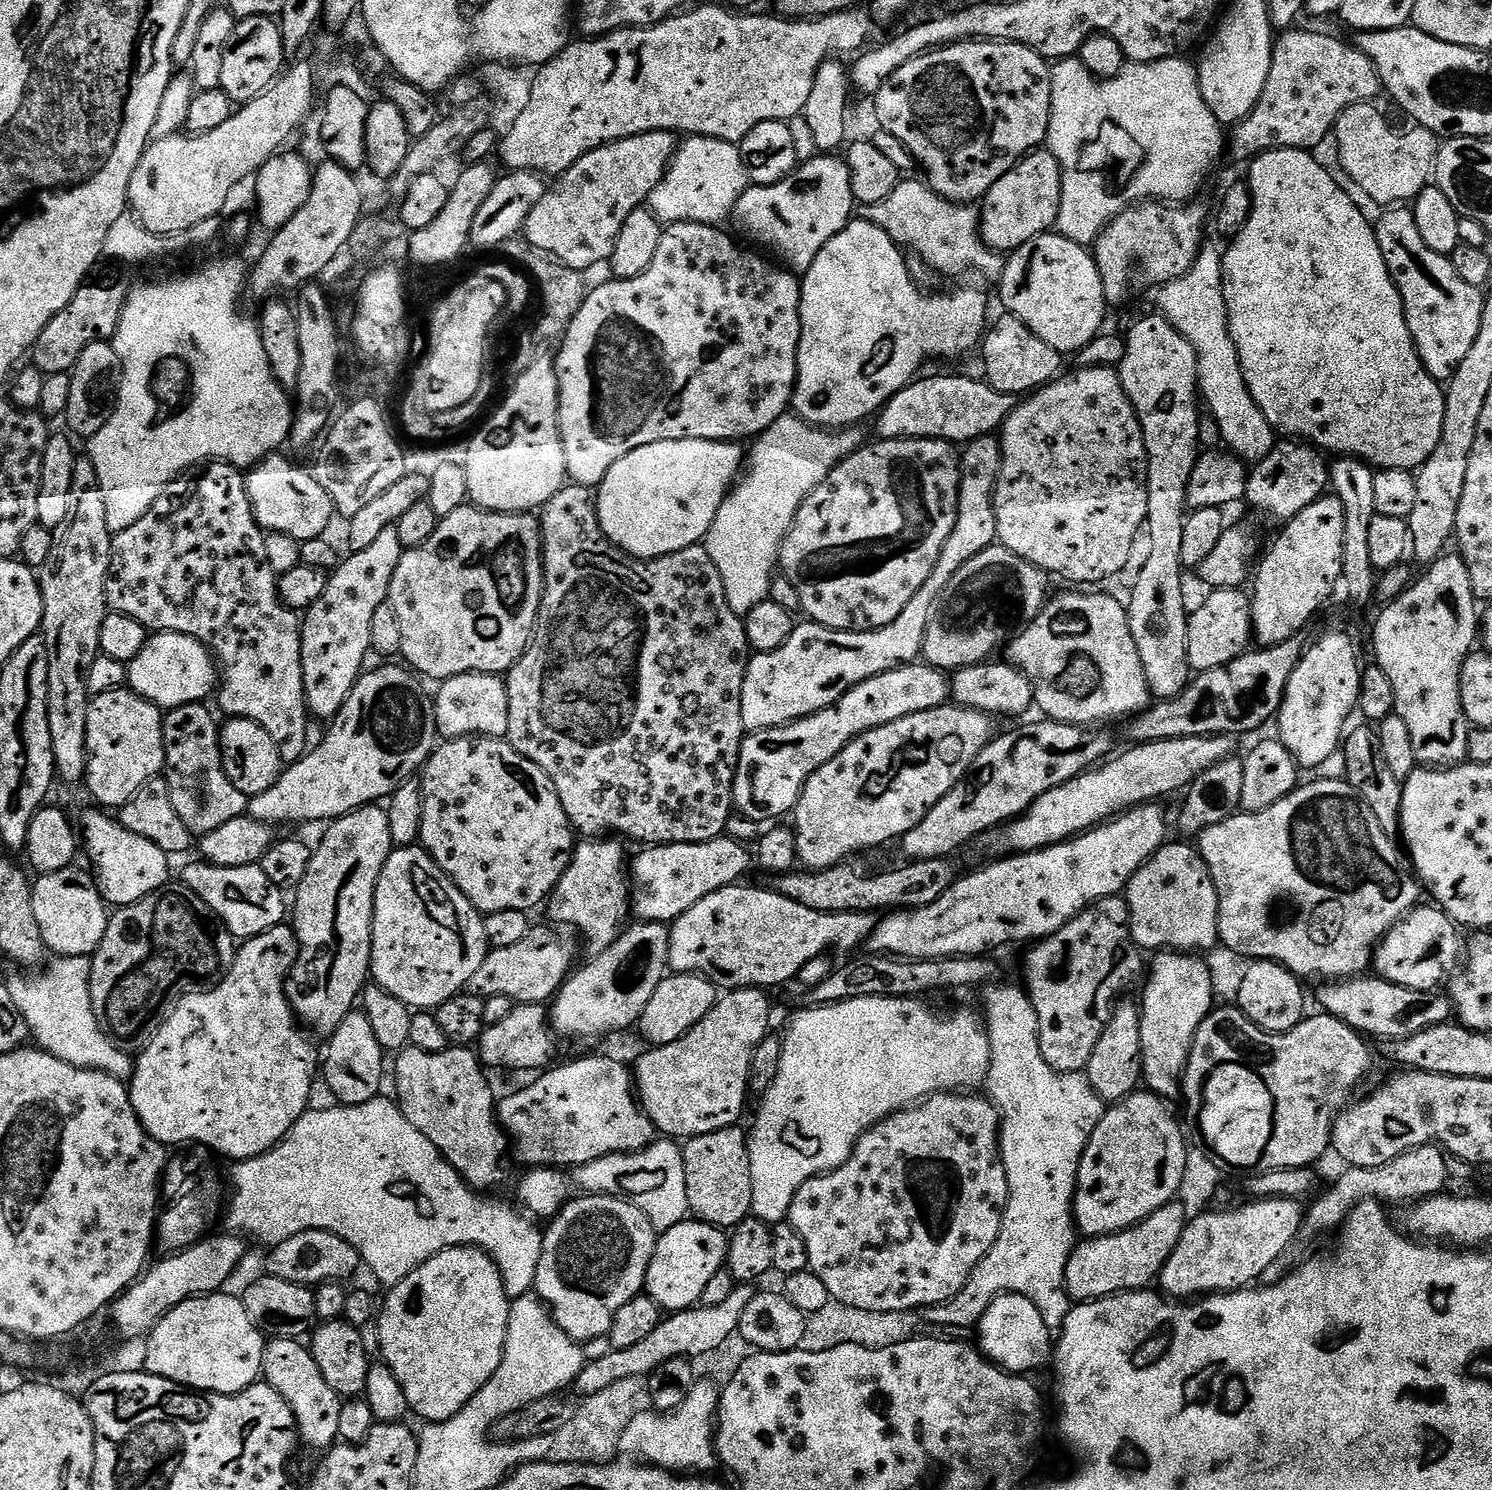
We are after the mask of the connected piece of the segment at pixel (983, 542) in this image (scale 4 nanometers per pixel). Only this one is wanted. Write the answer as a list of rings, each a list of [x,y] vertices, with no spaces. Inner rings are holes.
[[[995,435],[983,436],[982,438],[974,438],[966,445],[963,445],[960,457],[960,489],[958,490],[958,508],[956,510],[956,521],[950,530],[950,536],[946,538],[946,542],[942,546],[942,552],[938,554],[936,565],[934,566],[930,578],[926,578],[926,582],[918,590],[918,594],[914,594],[914,598],[910,598],[910,602],[906,605],[906,610],[902,610],[902,614],[898,614],[898,618],[894,618],[894,622],[890,622],[890,626],[882,626],[873,632],[839,632],[833,628],[823,628],[821,624],[813,624],[811,622],[797,623],[796,628],[790,634],[790,638],[786,638],[786,642],[782,642],[782,646],[778,646],[778,650],[773,652],[757,652],[748,661],[748,669],[746,670],[746,678],[742,686],[742,722],[744,723],[745,733],[761,732],[767,728],[777,728],[783,724],[793,724],[796,720],[801,720],[807,716],[818,714],[822,710],[826,710],[834,702],[838,702],[845,696],[854,686],[858,686],[862,682],[866,682],[870,678],[874,678],[883,672],[889,672],[895,668],[901,668],[904,664],[913,663],[921,655],[924,646],[924,635],[926,634],[926,622],[930,618],[930,610],[932,604],[938,598],[940,591],[946,586],[946,582],[950,582],[950,578],[954,578],[954,574],[958,570],[962,570],[962,566],[966,566],[966,562],[970,562],[970,558],[974,558],[974,554],[982,554],[982,550],[991,548],[997,543],[996,538],[996,519],[994,518],[994,490],[998,482],[998,474],[1001,466],[1001,450],[999,439]]]

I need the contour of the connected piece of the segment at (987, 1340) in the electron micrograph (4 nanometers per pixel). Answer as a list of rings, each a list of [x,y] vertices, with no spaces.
[[[1001,1294],[993,1300],[992,1305],[978,1325],[980,1341],[978,1347],[994,1364],[1000,1365],[1006,1372],[1013,1374],[1032,1374],[1048,1360],[1052,1344],[1048,1341],[1050,1329],[1042,1322],[1042,1314],[1025,1296]]]

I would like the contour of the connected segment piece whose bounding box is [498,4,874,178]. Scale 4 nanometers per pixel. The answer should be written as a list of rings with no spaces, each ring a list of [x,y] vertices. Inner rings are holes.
[[[704,4],[701,8],[689,7],[668,17],[667,20],[651,24],[649,28],[619,28],[617,32],[611,32],[605,36],[595,38],[580,38],[570,42],[555,56],[549,64],[539,69],[533,89],[530,93],[530,102],[526,110],[518,117],[514,130],[506,133],[498,144],[498,157],[505,165],[505,169],[513,172],[539,172],[548,178],[561,176],[578,158],[585,156],[590,150],[601,148],[603,144],[612,144],[616,140],[625,140],[638,134],[647,132],[675,132],[688,136],[709,136],[725,140],[731,144],[739,145],[740,141],[754,130],[762,122],[785,122],[803,113],[806,106],[806,98],[810,98],[810,89],[814,87],[814,74],[818,74],[818,66],[822,66],[827,60],[843,57],[843,52],[856,54],[869,43],[872,36],[872,24],[874,20],[867,11],[860,8],[852,8],[849,12],[839,12],[829,16],[817,16],[811,20],[798,20],[785,18],[779,14],[772,16],[752,16],[756,14],[737,14],[727,7],[719,8],[716,4]]]

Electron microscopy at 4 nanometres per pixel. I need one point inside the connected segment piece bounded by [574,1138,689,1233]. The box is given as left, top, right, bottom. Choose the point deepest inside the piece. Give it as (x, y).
(652, 1178)

